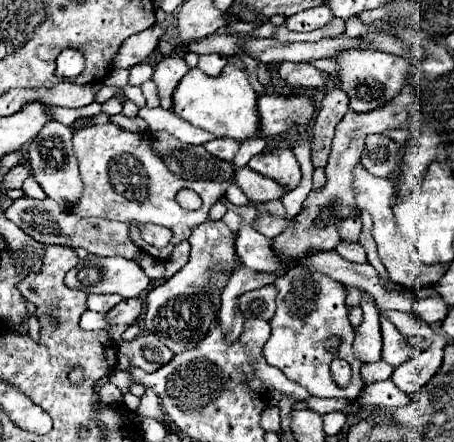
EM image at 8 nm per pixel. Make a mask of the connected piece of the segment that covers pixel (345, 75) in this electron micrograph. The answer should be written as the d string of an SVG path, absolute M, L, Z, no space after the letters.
M344 50L344 54L334 60L338 64L336 74L340 78L340 88L348 94L350 108L354 112L370 112L390 102L408 82L412 72L410 60L380 50Z

